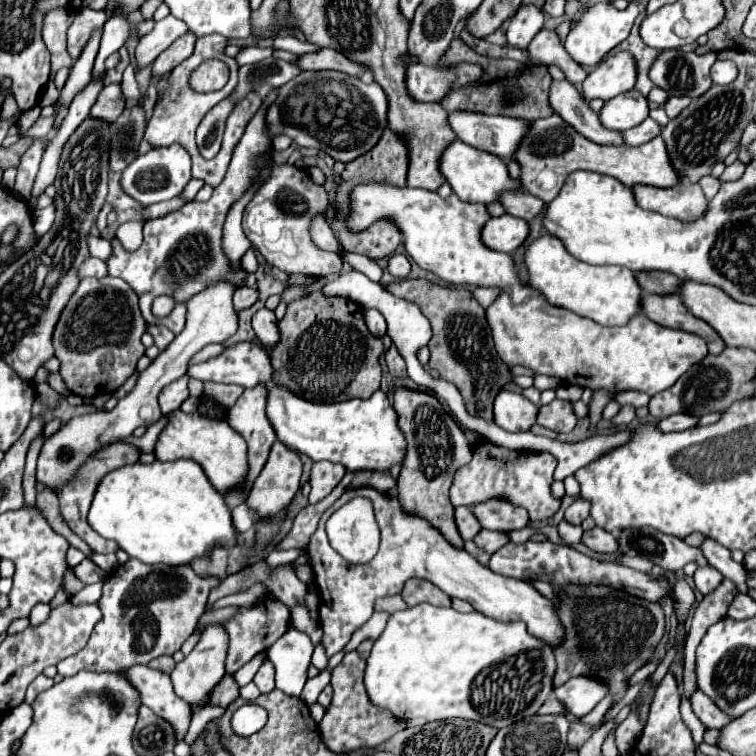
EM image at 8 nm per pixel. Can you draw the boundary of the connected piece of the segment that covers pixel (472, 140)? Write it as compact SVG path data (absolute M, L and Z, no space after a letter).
M466 110L448 112L448 126L454 130L458 140L500 158L512 158L514 148L518 148L520 138L526 132L524 120Z

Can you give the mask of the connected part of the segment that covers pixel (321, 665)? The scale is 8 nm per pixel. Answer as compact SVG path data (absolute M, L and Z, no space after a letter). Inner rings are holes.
M322 642L314 648L311 663L320 671L326 669L328 665L328 656L326 656L326 650L324 650Z

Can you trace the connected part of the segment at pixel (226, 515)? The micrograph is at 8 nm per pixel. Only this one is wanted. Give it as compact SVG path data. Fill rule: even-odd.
M194 460L126 464L108 472L94 494L88 524L114 540L130 558L146 564L188 564L216 544L234 546L236 532L224 496L214 490Z

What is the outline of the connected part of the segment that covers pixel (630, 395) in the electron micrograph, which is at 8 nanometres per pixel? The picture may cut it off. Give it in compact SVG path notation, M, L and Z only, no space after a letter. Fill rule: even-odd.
M624 390L624 392L618 392L616 396L614 396L614 400L618 402L618 404L632 404L634 408L638 408L638 406L646 406L648 404L648 400L650 400L650 396L648 394L644 394L644 392L634 392L634 390Z

